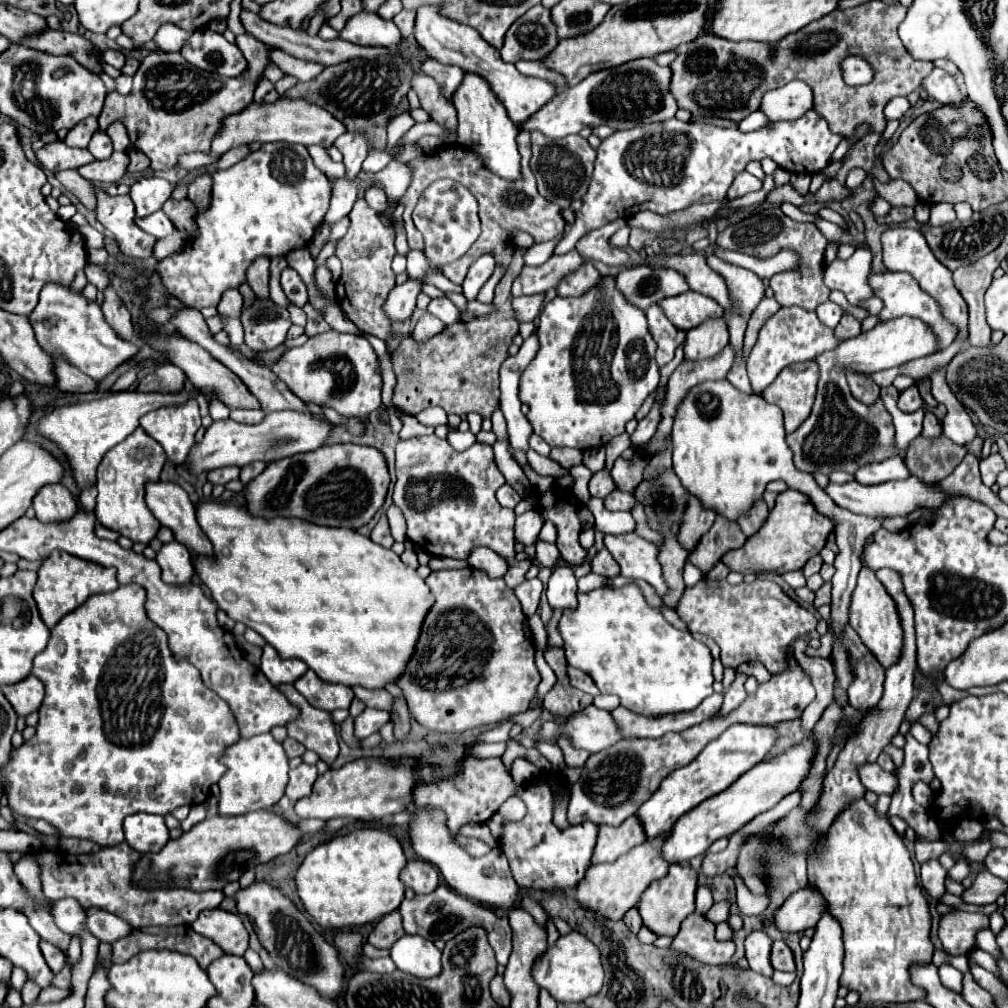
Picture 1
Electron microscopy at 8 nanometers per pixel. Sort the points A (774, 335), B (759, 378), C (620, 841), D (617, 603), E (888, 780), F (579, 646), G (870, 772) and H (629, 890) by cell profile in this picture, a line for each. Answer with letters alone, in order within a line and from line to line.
A B
C
D F
E G
H

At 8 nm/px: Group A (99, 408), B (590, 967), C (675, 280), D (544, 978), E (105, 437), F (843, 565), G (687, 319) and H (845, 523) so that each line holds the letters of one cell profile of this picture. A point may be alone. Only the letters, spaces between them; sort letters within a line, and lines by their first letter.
A E
B D
C
F H
G

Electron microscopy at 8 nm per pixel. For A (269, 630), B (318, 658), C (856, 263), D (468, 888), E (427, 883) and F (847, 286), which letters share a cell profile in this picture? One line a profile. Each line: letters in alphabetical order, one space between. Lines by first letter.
A B
C F
D
E

